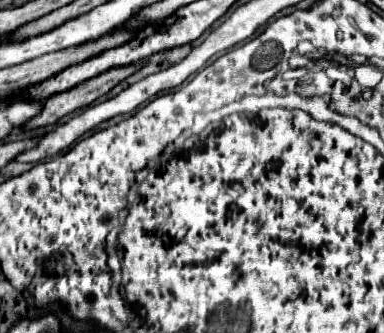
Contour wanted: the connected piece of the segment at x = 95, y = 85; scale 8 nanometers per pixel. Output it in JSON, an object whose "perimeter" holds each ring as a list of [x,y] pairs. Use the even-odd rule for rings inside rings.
{"perimeter":[[[131,65],[131,67],[119,67],[119,69],[111,69],[107,73],[101,73],[93,79],[87,79],[79,85],[75,85],[73,89],[67,89],[63,93],[51,95],[49,99],[45,99],[43,109],[39,115],[35,115],[29,123],[25,123],[21,127],[21,131],[27,129],[39,129],[39,127],[47,127],[47,125],[55,125],[61,117],[73,113],[75,109],[87,107],[91,105],[97,97],[109,93],[119,81],[127,79],[131,73],[135,73],[139,67]]]}

